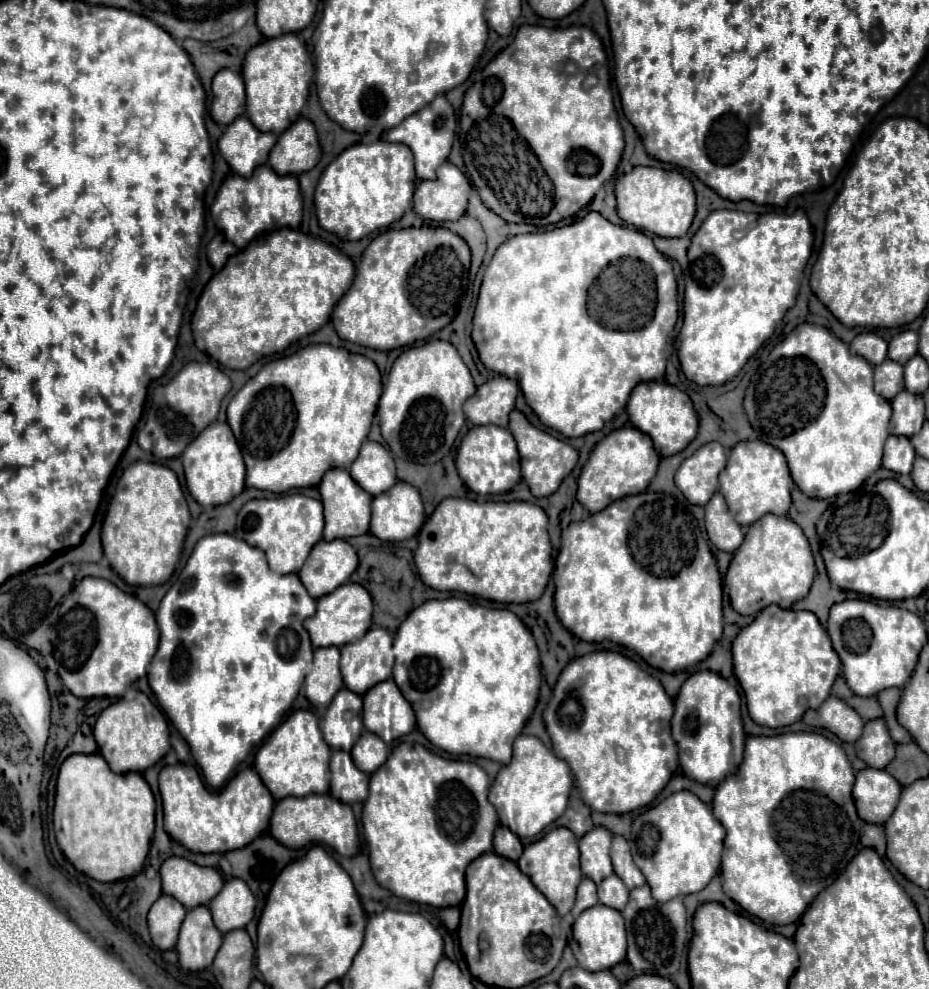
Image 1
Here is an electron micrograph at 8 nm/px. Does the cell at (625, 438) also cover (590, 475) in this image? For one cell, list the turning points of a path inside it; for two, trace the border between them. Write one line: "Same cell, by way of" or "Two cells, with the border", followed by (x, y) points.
Same cell, by way of (611, 441)

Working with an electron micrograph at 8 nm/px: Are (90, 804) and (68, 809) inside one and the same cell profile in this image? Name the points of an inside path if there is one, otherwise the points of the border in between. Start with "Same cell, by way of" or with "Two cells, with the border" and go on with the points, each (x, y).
Same cell, by way of (76, 804)

